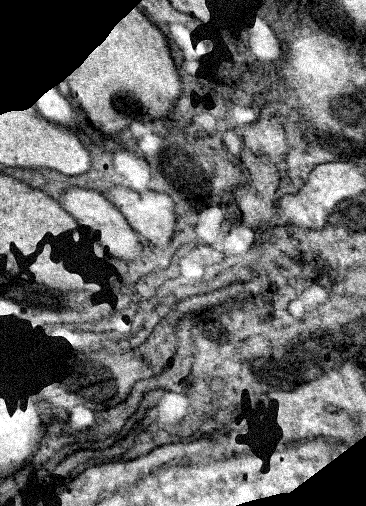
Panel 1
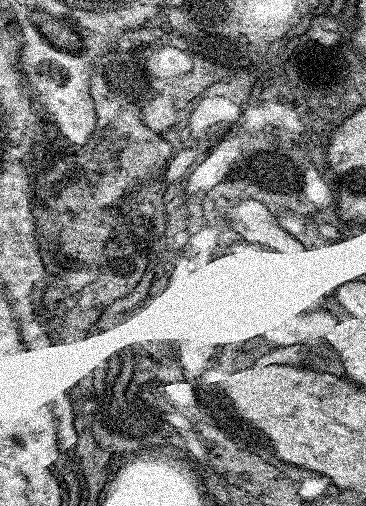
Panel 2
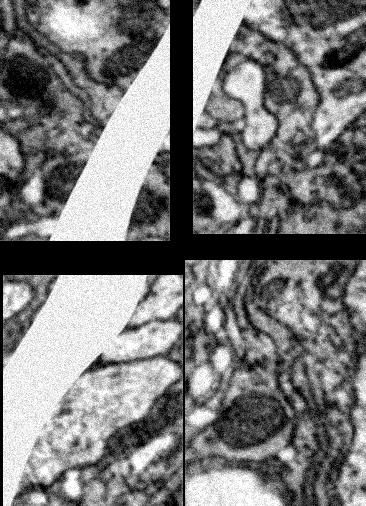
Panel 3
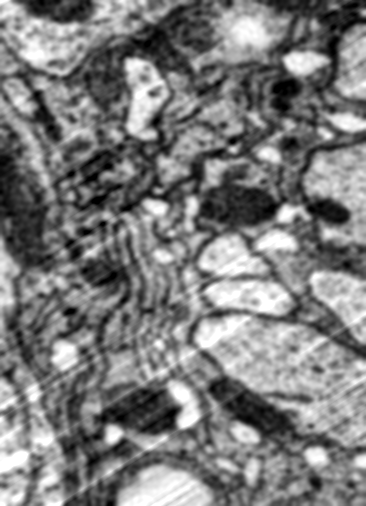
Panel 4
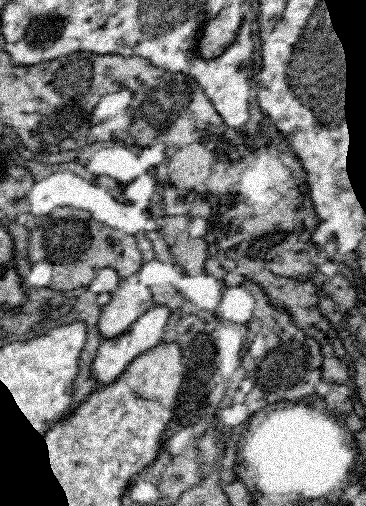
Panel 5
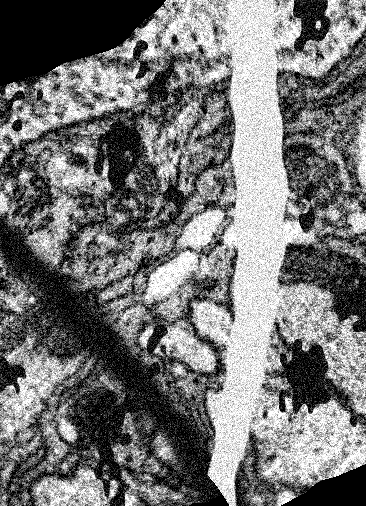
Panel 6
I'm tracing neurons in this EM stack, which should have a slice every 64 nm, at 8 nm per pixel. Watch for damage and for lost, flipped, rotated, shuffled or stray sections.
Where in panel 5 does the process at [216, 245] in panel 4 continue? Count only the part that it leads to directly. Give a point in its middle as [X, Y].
[133, 296]

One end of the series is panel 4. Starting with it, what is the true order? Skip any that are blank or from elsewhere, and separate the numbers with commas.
4, 1, 3, 2, 6, 5

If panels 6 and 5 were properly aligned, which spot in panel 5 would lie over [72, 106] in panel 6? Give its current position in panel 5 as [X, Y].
[330, 179]

